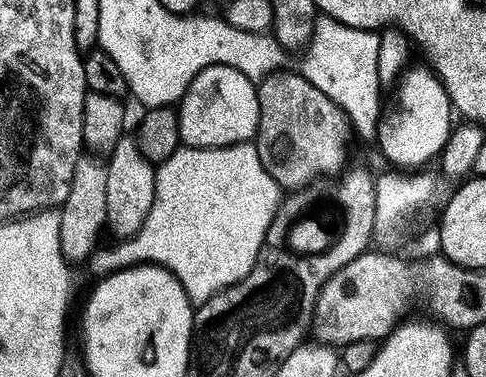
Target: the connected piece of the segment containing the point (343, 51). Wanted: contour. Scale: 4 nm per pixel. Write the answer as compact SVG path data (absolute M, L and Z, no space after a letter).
M323 16L315 24L313 36L302 57L303 75L334 100L352 121L352 127L374 137L381 120L382 84L378 78L379 34L372 29L350 27Z

